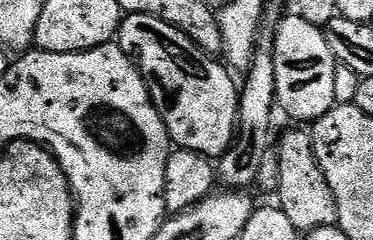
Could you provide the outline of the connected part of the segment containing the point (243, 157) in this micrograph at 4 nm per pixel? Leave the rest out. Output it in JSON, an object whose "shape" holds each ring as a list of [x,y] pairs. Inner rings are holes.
{"shape":[[[268,27],[261,28],[260,37],[256,40],[256,54],[252,65],[247,69],[248,77],[239,86],[240,106],[236,120],[236,136],[232,148],[227,149],[218,158],[218,181],[225,190],[244,191],[256,185],[258,167],[264,157],[269,156],[268,144],[272,141],[272,109],[277,108],[276,84],[274,83],[274,43],[275,32]]]}

